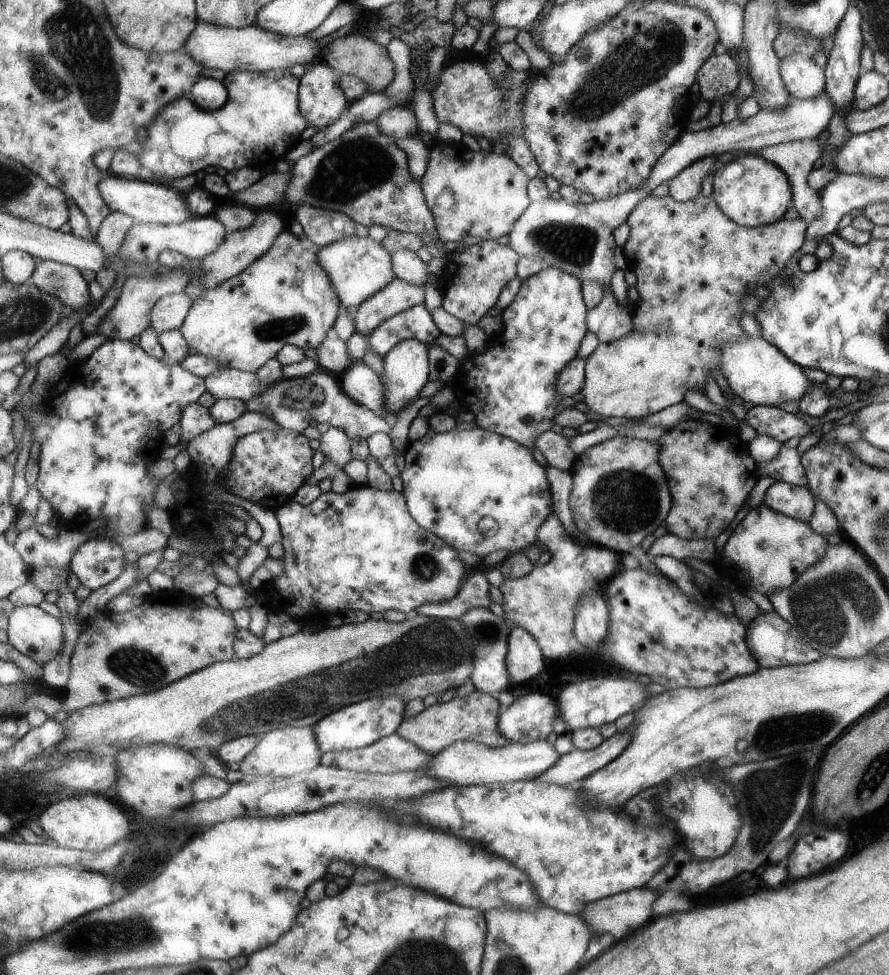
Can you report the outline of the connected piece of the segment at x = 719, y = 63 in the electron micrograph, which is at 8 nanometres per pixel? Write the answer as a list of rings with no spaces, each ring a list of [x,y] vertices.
[[[720,50],[699,69],[697,82],[707,101],[713,102],[733,94],[739,82],[735,60],[727,52]]]

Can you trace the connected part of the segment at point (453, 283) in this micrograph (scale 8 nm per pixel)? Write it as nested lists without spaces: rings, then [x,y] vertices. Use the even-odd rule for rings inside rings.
[[[491,239],[468,246],[463,252],[449,253],[446,255],[443,272],[449,280],[449,285],[446,287],[442,307],[465,323],[477,324],[496,306],[508,282],[518,276],[520,257],[509,244],[500,245]]]

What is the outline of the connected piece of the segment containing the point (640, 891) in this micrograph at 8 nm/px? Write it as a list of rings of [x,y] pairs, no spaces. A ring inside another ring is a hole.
[[[637,887],[590,902],[581,915],[593,932],[609,932],[623,940],[651,920],[653,904],[660,896],[649,887]]]

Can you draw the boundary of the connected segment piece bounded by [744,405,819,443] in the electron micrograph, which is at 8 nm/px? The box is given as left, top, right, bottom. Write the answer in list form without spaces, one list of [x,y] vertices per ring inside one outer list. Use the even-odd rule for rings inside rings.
[[[754,405],[746,410],[744,419],[757,435],[767,435],[780,443],[797,436],[800,440],[809,431],[819,432],[817,426],[810,427],[794,414],[767,405]]]

